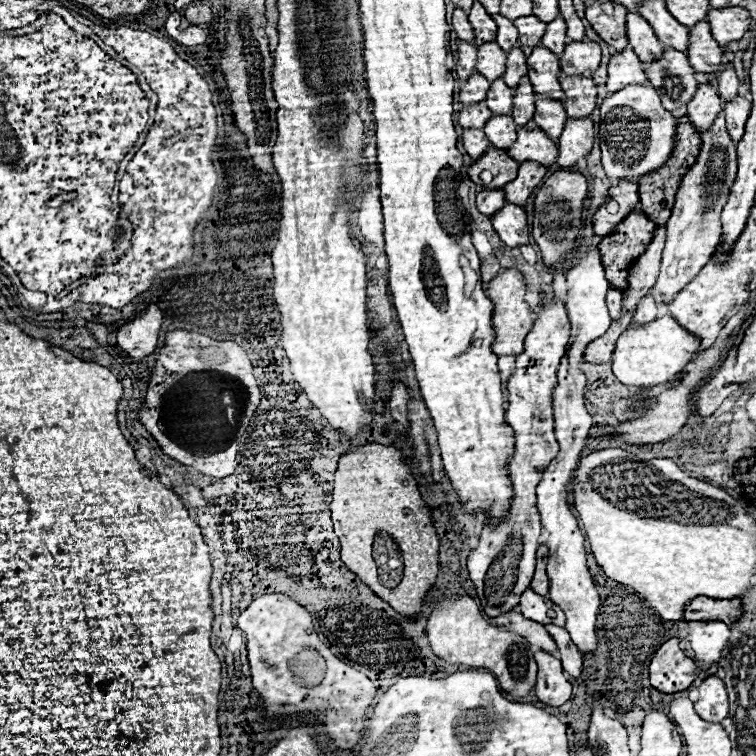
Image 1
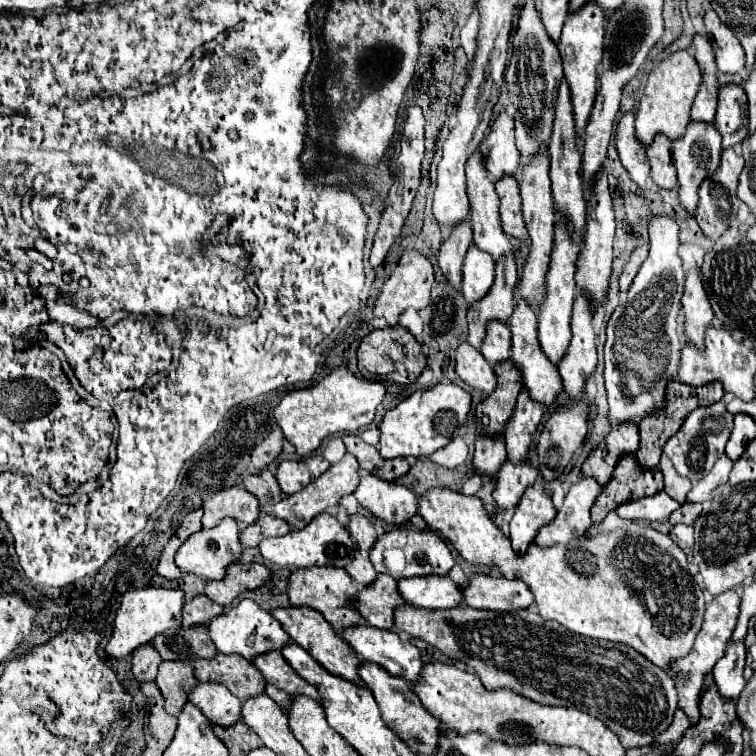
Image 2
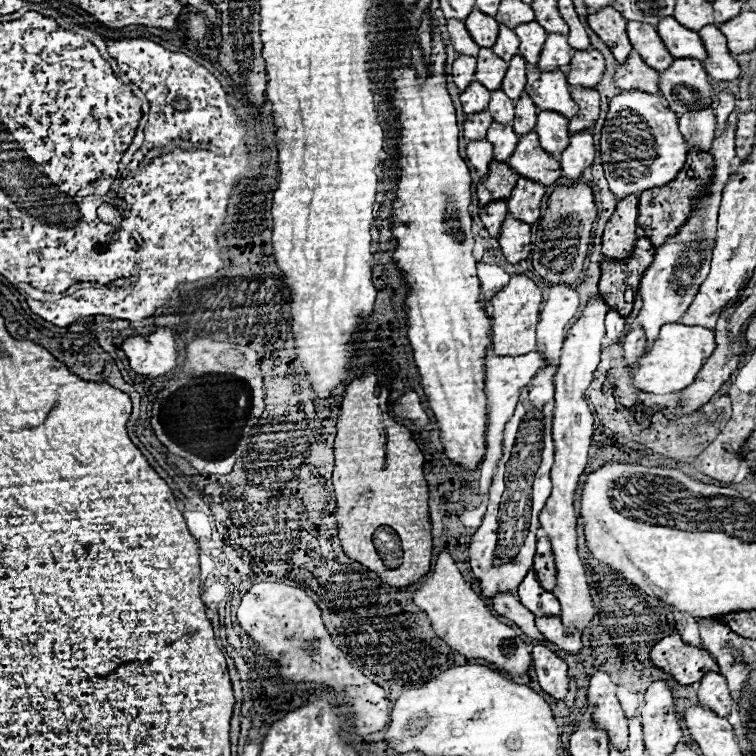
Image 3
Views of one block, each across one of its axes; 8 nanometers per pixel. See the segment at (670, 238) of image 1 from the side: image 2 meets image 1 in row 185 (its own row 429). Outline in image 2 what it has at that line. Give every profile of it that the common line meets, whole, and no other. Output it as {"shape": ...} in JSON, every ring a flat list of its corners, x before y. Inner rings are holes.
{"shape":[[722,400,706,408,696,408,692,414,688,414,678,434,672,436,664,446,664,454,672,460,676,472,680,476,690,478,692,482,698,482,700,478,704,478,710,472,710,468,716,464,716,460,724,454,728,436,732,434,732,420,734,416,726,410]]}

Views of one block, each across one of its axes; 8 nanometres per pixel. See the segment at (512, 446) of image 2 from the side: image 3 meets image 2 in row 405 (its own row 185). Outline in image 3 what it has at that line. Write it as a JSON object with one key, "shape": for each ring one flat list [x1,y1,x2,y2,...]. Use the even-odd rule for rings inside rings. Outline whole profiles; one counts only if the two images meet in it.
{"shape":[[520,178,516,188,512,190,512,196,508,198,508,212,512,214,512,218,534,224,540,216,540,202,544,198,544,192,544,186]]}

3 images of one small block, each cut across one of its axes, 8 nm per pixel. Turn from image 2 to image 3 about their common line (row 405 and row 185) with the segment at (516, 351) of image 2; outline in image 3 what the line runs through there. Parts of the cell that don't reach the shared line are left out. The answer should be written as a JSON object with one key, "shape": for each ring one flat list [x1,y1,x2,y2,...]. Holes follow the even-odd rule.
{"shape":[[536,132,520,136,520,142,508,160,508,166,516,174,528,180,536,180,542,186,552,186,562,176,560,162,540,148]]}

